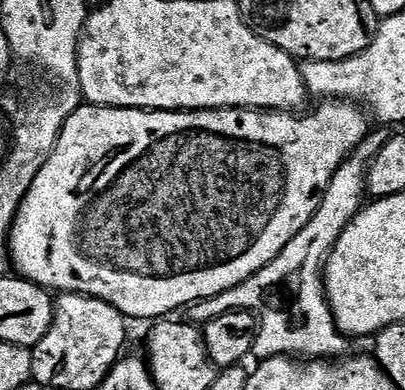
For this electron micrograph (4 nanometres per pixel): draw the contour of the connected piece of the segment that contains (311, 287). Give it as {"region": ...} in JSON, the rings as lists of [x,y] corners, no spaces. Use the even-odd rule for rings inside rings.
{"region":[[[371,132],[366,140],[361,141],[353,154],[334,172],[332,183],[328,183],[320,207],[316,207],[316,215],[308,219],[308,223],[295,235],[292,243],[288,243],[288,247],[284,247],[284,251],[280,251],[280,255],[276,255],[272,263],[256,271],[256,275],[252,275],[244,283],[215,297],[209,297],[207,301],[189,306],[189,320],[205,323],[229,313],[231,309],[246,309],[258,318],[253,352],[258,361],[266,361],[270,357],[341,358],[347,352],[345,349],[348,341],[334,322],[334,313],[330,310],[330,302],[326,300],[324,266],[344,227],[348,227],[358,210],[363,208],[362,196],[365,198],[368,193],[368,162],[382,150],[387,140],[387,134]]]}

